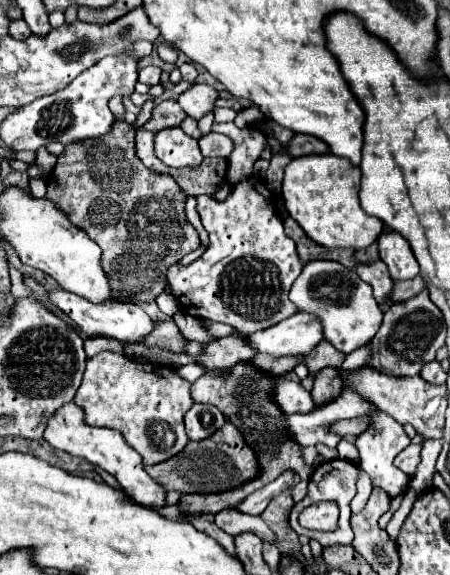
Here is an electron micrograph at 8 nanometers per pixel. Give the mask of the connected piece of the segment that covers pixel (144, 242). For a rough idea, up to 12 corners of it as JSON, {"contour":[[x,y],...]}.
{"contour":[[134,127],[64,147],[46,197],[154,301],[198,249],[186,195]]}

